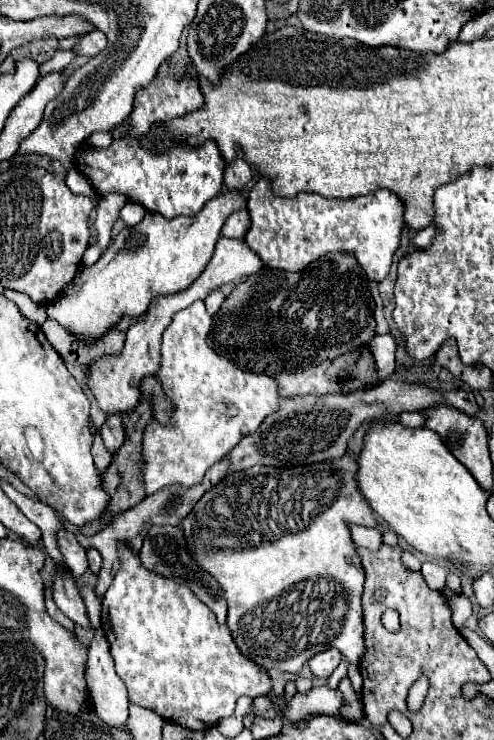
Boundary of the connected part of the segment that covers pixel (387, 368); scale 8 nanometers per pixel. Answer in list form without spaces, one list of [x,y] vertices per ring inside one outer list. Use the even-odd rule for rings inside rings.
[[[377,335],[377,337],[369,343],[369,349],[375,353],[375,363],[377,363],[379,381],[385,381],[385,377],[395,371],[397,341],[395,341],[393,335]]]

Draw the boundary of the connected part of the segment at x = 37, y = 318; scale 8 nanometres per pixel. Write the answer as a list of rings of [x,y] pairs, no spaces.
[[[5,289],[3,295],[5,295],[9,301],[13,301],[13,303],[23,311],[23,315],[25,315],[27,319],[31,319],[31,321],[35,321],[35,323],[39,323],[39,325],[45,323],[45,319],[47,319],[45,305],[41,305],[41,303],[33,303],[27,295],[17,293],[17,291],[13,291],[13,289]]]

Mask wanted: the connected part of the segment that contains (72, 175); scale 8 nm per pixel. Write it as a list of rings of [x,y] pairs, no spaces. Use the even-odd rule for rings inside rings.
[[[73,167],[69,173],[67,173],[67,185],[73,193],[81,193],[81,195],[89,195],[95,199],[95,203],[99,201],[99,195],[95,193],[95,189],[89,185],[89,181],[81,175],[81,171],[77,167]]]

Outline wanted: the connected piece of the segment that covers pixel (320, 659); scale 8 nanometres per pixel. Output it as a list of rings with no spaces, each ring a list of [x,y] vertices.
[[[327,649],[323,653],[317,653],[311,661],[309,661],[309,667],[311,667],[311,673],[315,677],[321,677],[321,679],[327,679],[335,667],[339,665],[341,661],[341,653],[337,649]]]

